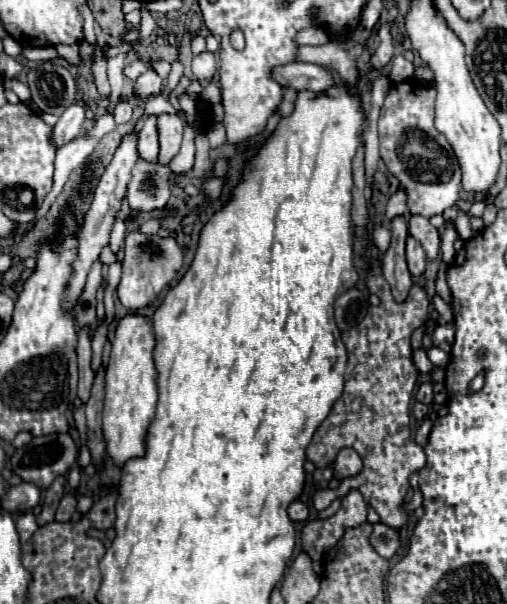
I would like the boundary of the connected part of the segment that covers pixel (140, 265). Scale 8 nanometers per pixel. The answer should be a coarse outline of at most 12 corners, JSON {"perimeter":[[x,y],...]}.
{"perimeter":[[131,231],[117,287],[129,311],[147,307],[183,263],[175,239]]}

